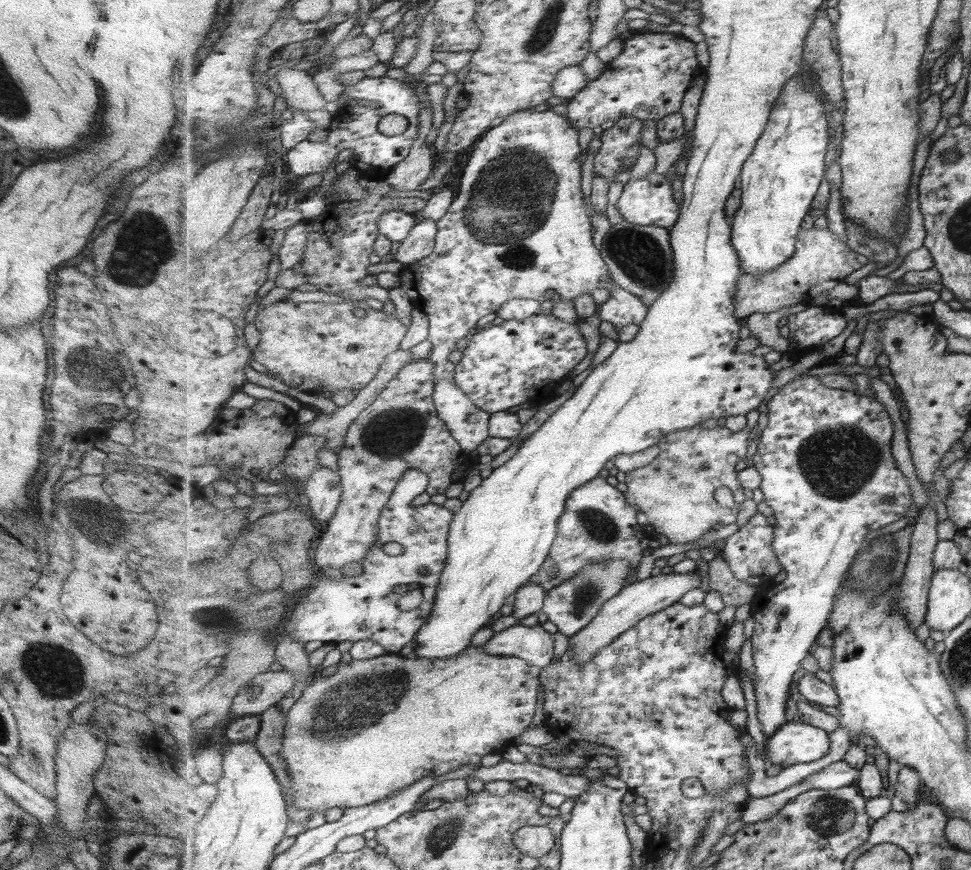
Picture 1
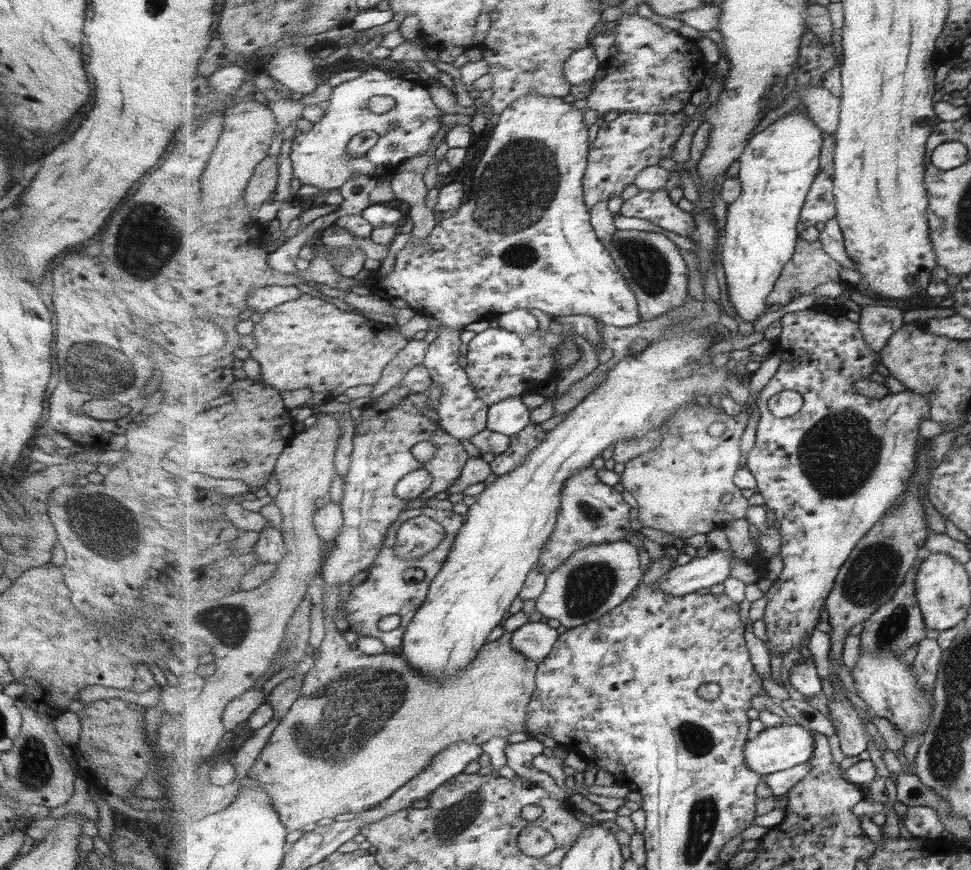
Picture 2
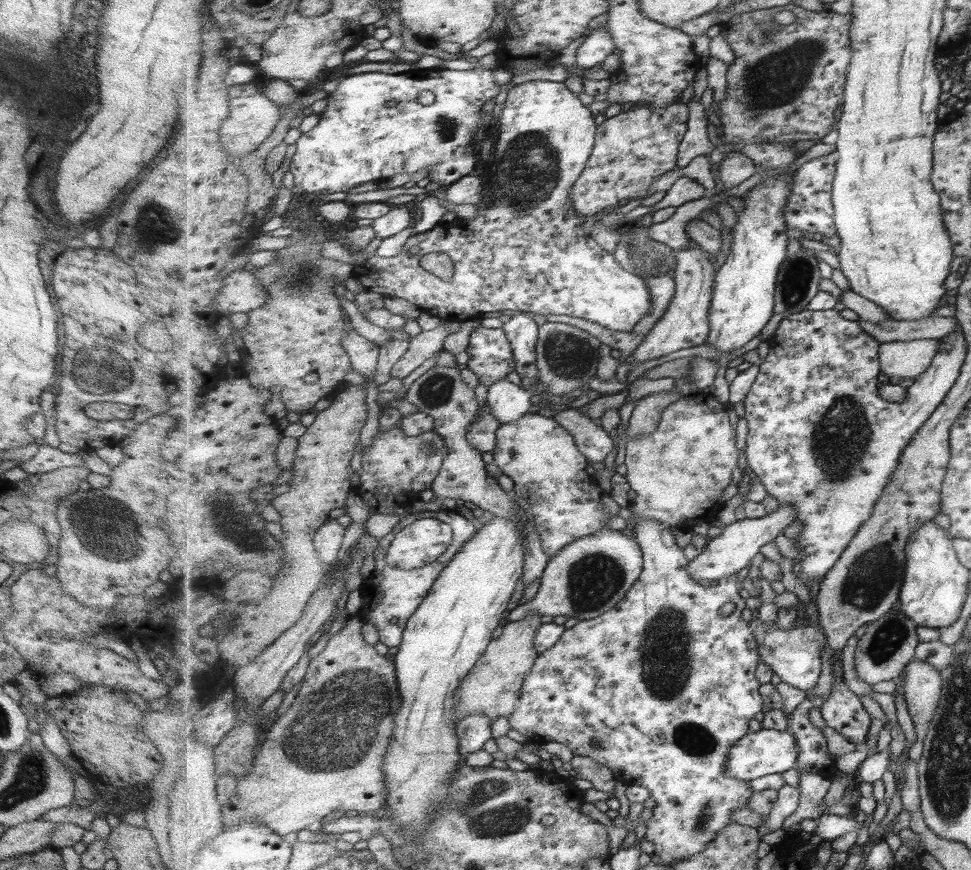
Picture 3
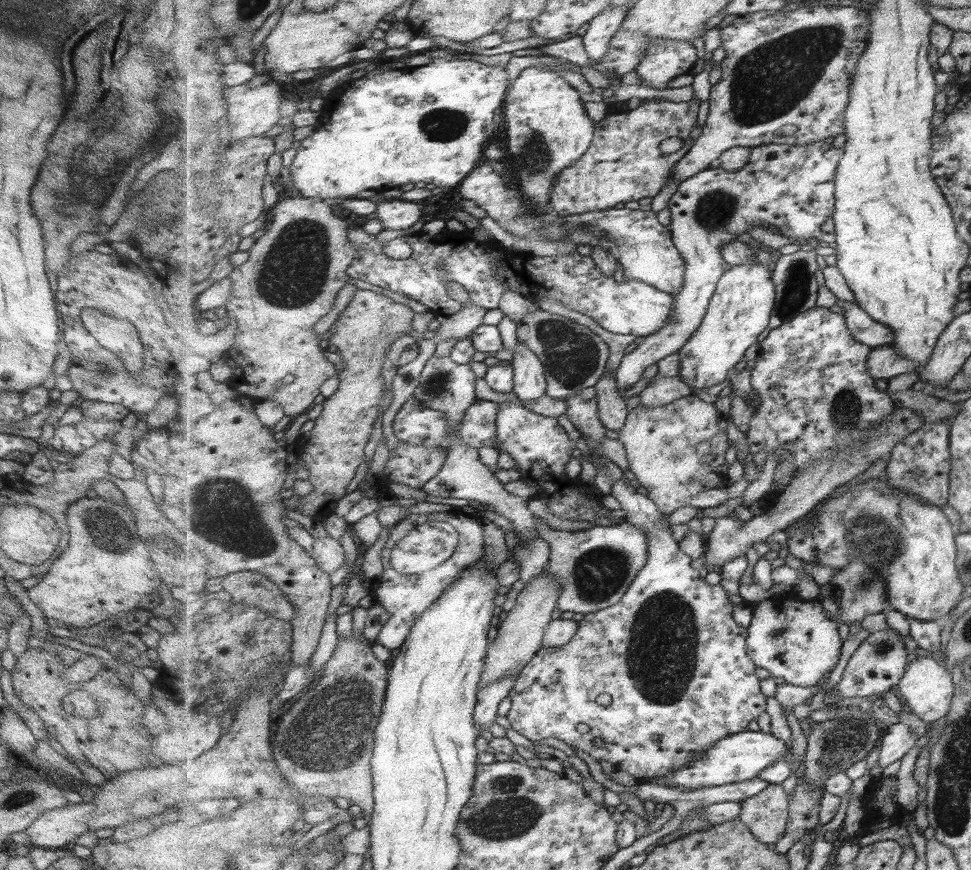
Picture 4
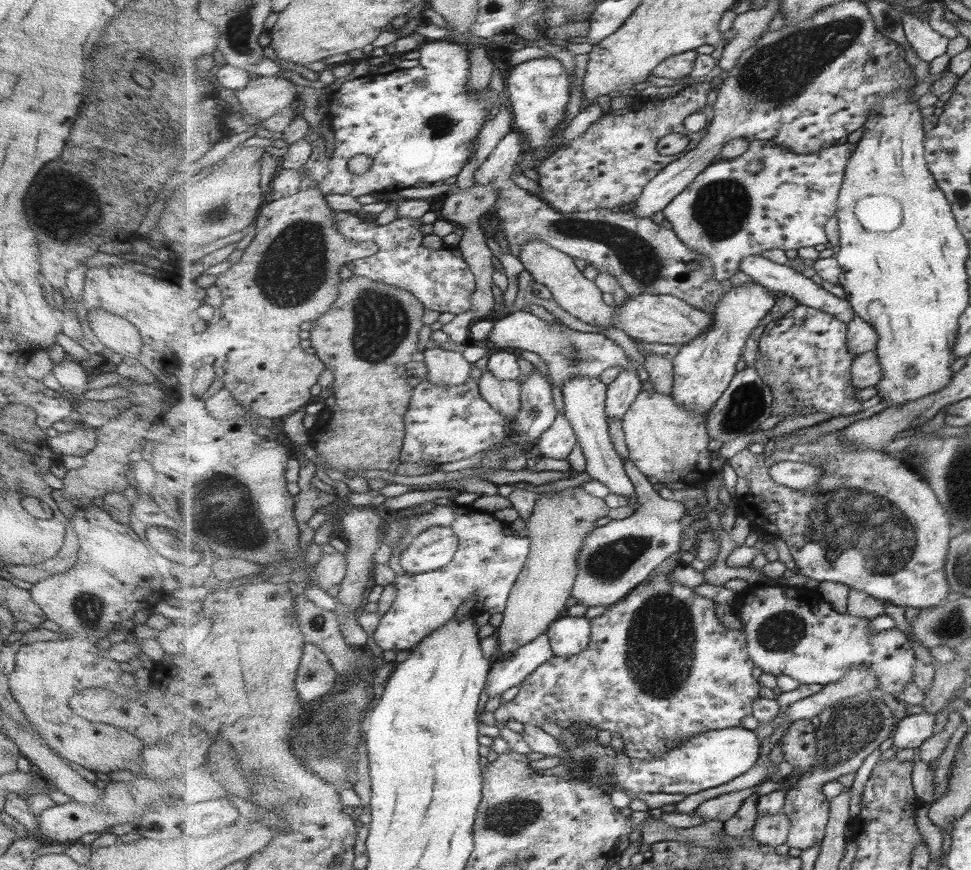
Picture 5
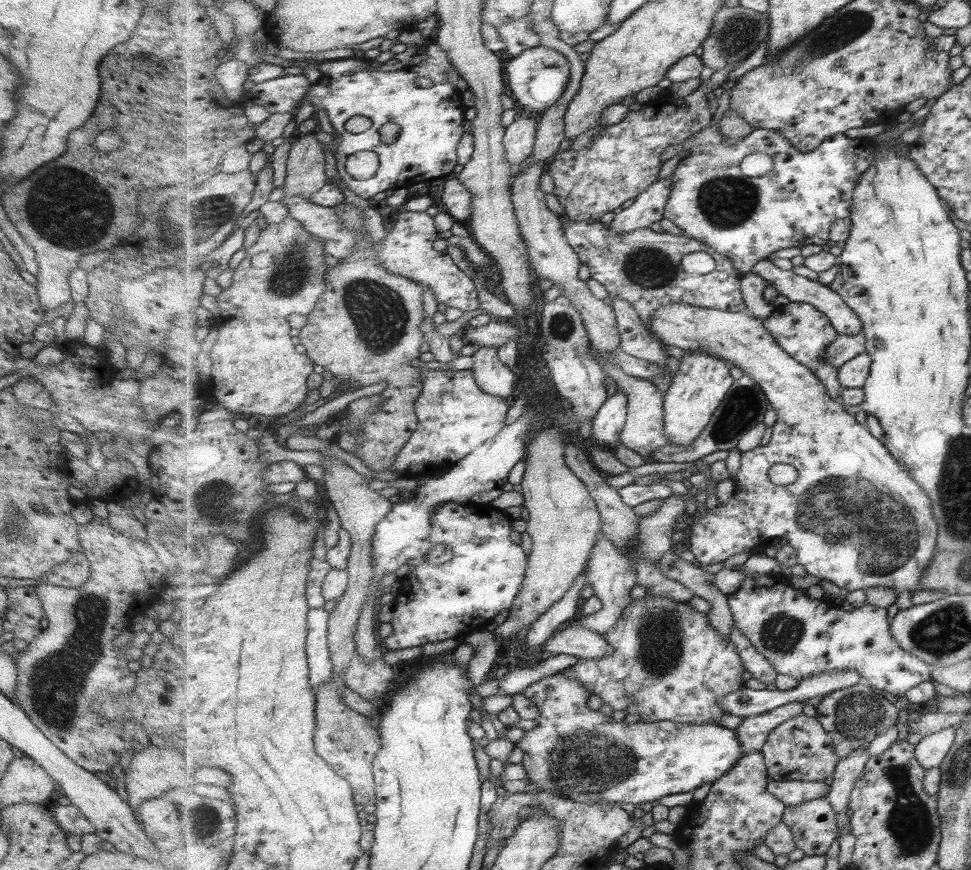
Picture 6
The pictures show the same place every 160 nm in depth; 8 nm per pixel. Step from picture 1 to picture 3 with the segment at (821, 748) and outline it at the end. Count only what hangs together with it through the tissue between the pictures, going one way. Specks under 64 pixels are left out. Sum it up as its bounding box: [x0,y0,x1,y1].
[726,729,798,780]

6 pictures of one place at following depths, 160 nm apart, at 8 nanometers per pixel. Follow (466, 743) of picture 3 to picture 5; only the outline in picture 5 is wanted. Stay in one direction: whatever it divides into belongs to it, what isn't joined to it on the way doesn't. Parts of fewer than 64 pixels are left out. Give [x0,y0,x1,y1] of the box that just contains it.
[487,633,555,698]

